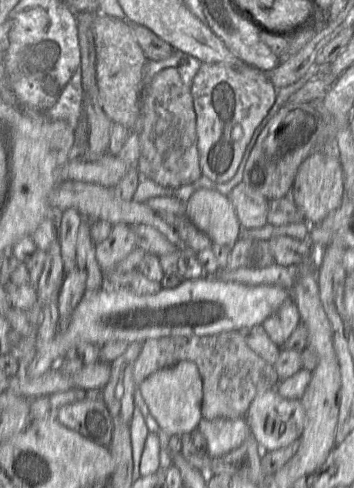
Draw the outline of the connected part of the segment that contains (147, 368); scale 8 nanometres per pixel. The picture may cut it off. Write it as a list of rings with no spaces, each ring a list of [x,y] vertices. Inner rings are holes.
[[[230,330],[206,336],[164,336],[145,340],[133,367],[134,389],[151,374],[180,361],[191,361],[198,367],[203,388],[201,416],[206,420],[244,418],[252,400],[265,391],[276,389],[280,381],[273,365],[252,351],[239,331]]]

